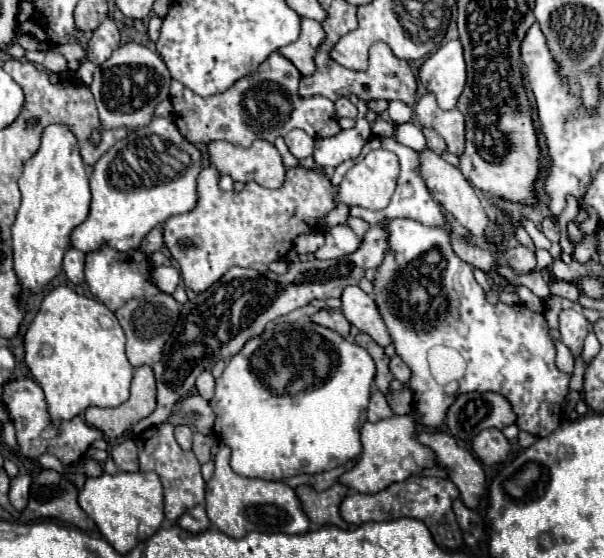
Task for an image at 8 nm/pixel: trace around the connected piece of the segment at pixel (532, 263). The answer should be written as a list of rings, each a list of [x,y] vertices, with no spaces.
[[[518,245],[514,249],[508,249],[506,253],[494,253],[498,265],[502,267],[510,267],[516,275],[526,275],[528,271],[532,271],[536,267],[536,257],[534,253],[524,247],[524,245]]]

